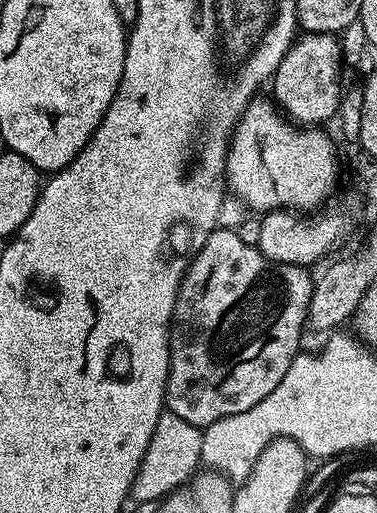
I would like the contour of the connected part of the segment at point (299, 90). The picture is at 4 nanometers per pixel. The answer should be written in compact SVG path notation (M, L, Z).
M302 32L290 45L279 67L273 72L272 100L294 122L304 123L309 127L325 123L321 121L332 122L338 116L343 94L341 61L343 62L341 43L334 34Z

